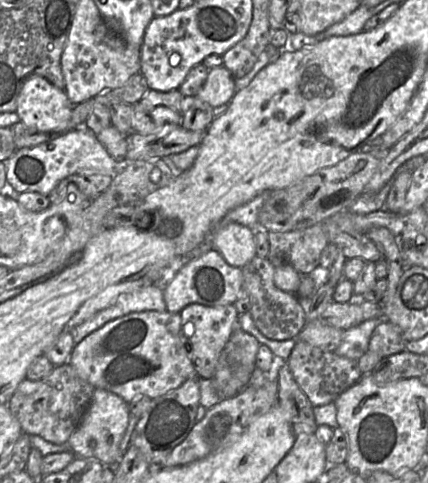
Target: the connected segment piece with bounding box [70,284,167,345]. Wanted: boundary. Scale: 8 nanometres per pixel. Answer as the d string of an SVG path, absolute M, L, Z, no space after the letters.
M154 284L144 285L131 292L121 294L115 303L72 328L70 331L74 343L78 344L107 322L142 311L167 311L163 291Z

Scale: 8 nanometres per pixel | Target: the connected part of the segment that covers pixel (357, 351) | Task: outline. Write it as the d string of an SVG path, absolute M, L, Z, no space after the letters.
M380 316L365 320L344 331L334 352L339 356L358 360L368 351L371 335L383 319L383 316Z

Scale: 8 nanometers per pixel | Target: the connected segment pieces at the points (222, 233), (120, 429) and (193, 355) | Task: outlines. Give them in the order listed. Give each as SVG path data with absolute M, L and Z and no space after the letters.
M236 222L218 223L212 231L212 243L233 267L242 268L256 256L255 230Z
M96 389L89 407L67 444L77 457L96 459L104 465L110 465L117 460L130 416L129 404L121 397L103 389Z
M194 303L184 307L180 315L181 341L184 344L187 356L195 367L197 376L203 379L212 379L219 355L228 339L236 330L239 313L234 304L209 307Z

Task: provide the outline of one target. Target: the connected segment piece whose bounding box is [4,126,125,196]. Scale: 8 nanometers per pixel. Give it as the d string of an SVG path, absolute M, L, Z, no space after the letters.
M86 126L63 132L37 146L17 150L5 162L7 182L18 192L38 192L49 196L56 185L75 173L103 174L114 178L124 167L124 161L116 161L109 155L96 135Z

